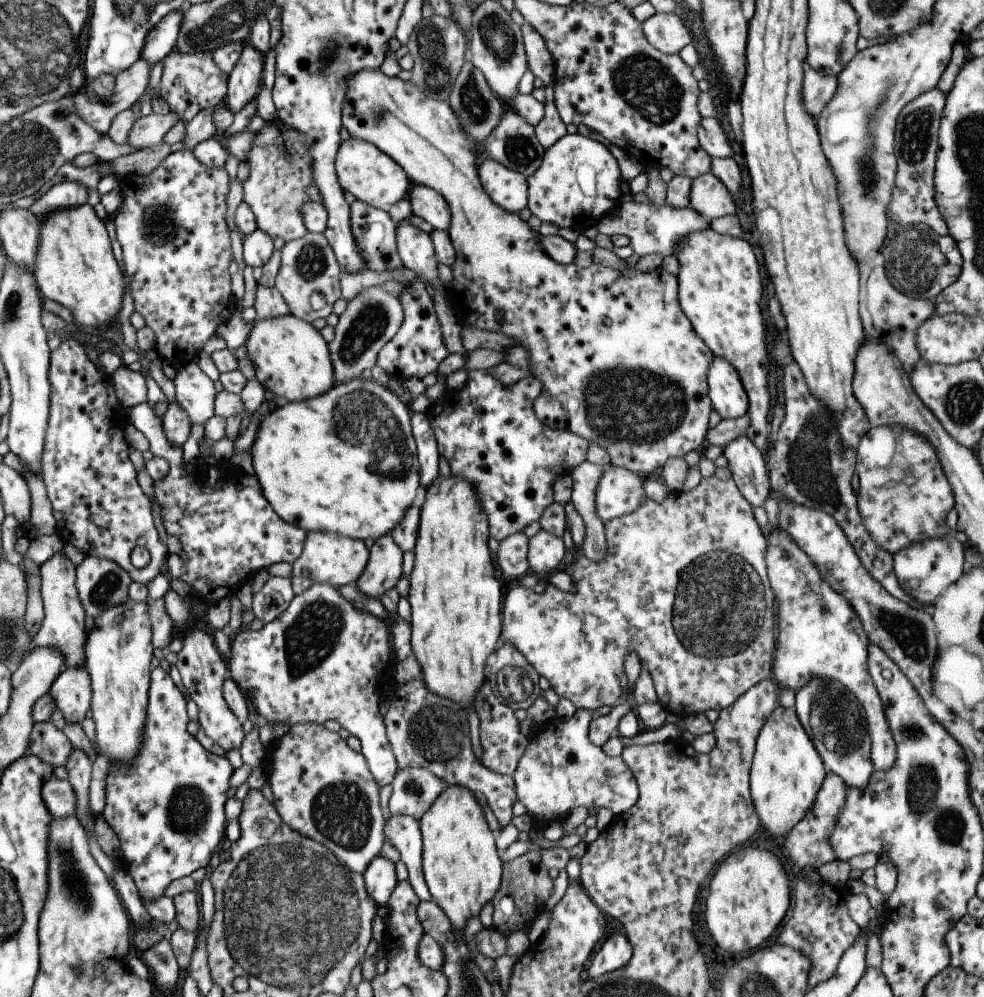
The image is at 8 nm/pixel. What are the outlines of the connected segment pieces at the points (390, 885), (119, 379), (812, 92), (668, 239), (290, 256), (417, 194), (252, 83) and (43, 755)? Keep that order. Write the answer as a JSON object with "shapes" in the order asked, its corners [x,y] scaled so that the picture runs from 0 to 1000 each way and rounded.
{"shapes":[[[[381,858],[368,875],[372,896],[385,908],[391,907],[404,886],[400,867],[389,858]]],[[[123,366],[112,377],[116,389],[117,399],[125,407],[136,408],[141,404],[147,404],[147,380],[139,372],[133,372],[128,366]]],[[[818,70],[814,87],[814,100],[820,114],[830,118],[836,110],[836,106],[845,100],[851,88],[850,76],[838,75],[832,71]]],[[[638,199],[627,203],[620,212],[611,216],[605,225],[606,231],[615,237],[636,237],[639,240],[638,247],[648,258],[672,255],[673,259],[684,255],[686,246],[693,237],[718,228],[721,224],[716,224],[712,217],[700,209],[685,210],[675,205],[670,207],[662,204],[647,204]]],[[[311,233],[306,239],[290,243],[284,263],[278,288],[288,298],[293,313],[313,324],[334,317],[338,303],[347,298],[346,267],[328,234]]],[[[418,185],[414,201],[420,216],[430,219],[440,230],[453,233],[457,215],[454,204],[445,193],[427,185]]],[[[249,42],[240,65],[235,69],[235,72],[230,78],[230,96],[227,102],[228,106],[236,112],[236,116],[246,106],[250,106],[255,99],[259,99],[265,88],[266,70],[268,67],[268,55],[265,54],[260,48]]],[[[52,723],[34,725],[28,743],[28,754],[53,769],[66,768],[73,751],[59,726]]]]}

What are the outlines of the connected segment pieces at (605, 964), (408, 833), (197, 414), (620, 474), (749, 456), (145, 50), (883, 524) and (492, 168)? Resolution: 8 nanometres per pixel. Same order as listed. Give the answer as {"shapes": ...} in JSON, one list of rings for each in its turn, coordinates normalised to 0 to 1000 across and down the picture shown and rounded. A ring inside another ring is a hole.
{"shapes":[[[[625,934],[615,939],[609,951],[599,961],[595,977],[602,982],[624,974],[637,967],[641,961],[642,949],[636,938]]],[[[398,817],[389,832],[390,843],[405,854],[422,899],[427,904],[439,904],[429,878],[429,843],[425,823],[416,817]]],[[[198,362],[181,369],[175,379],[177,401],[192,418],[194,427],[207,424],[216,413],[218,389]]],[[[623,466],[610,475],[604,491],[604,503],[612,525],[644,513],[655,502],[652,481],[653,478]]],[[[757,434],[741,442],[734,448],[734,455],[738,459],[738,468],[742,473],[742,479],[748,485],[755,499],[763,508],[773,508],[777,498],[784,497],[780,471],[777,465],[775,453],[773,453],[760,439]]],[[[185,9],[172,11],[155,28],[152,28],[143,47],[143,59],[155,66],[178,48],[184,15]]],[[[911,426],[884,429],[873,440],[867,468],[872,479],[870,507],[877,530],[905,558],[928,545],[954,541],[967,534],[960,527],[960,517],[970,508],[970,499],[948,448],[937,437]]],[[[499,159],[485,165],[488,186],[498,202],[513,213],[527,214],[535,208],[535,178]]]]}

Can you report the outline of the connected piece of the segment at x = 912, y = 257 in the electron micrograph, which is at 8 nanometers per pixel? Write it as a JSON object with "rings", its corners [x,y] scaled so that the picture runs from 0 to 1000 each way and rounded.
{"rings":[[[903,223],[901,237],[899,236],[897,245],[892,253],[898,259],[898,272],[908,289],[920,297],[931,300],[936,299],[948,302],[954,293],[973,281],[977,273],[978,257],[975,255],[972,242],[964,235],[954,238],[940,227],[922,227],[919,229],[916,226]]]}

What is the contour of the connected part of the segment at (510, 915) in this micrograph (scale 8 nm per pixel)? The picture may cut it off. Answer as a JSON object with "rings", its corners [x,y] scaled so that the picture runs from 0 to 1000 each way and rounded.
{"rings":[[[548,852],[538,854],[510,867],[507,893],[500,906],[500,929],[514,939],[525,933],[538,934],[540,927],[554,912],[556,902],[561,896],[561,884],[549,864]]]}

